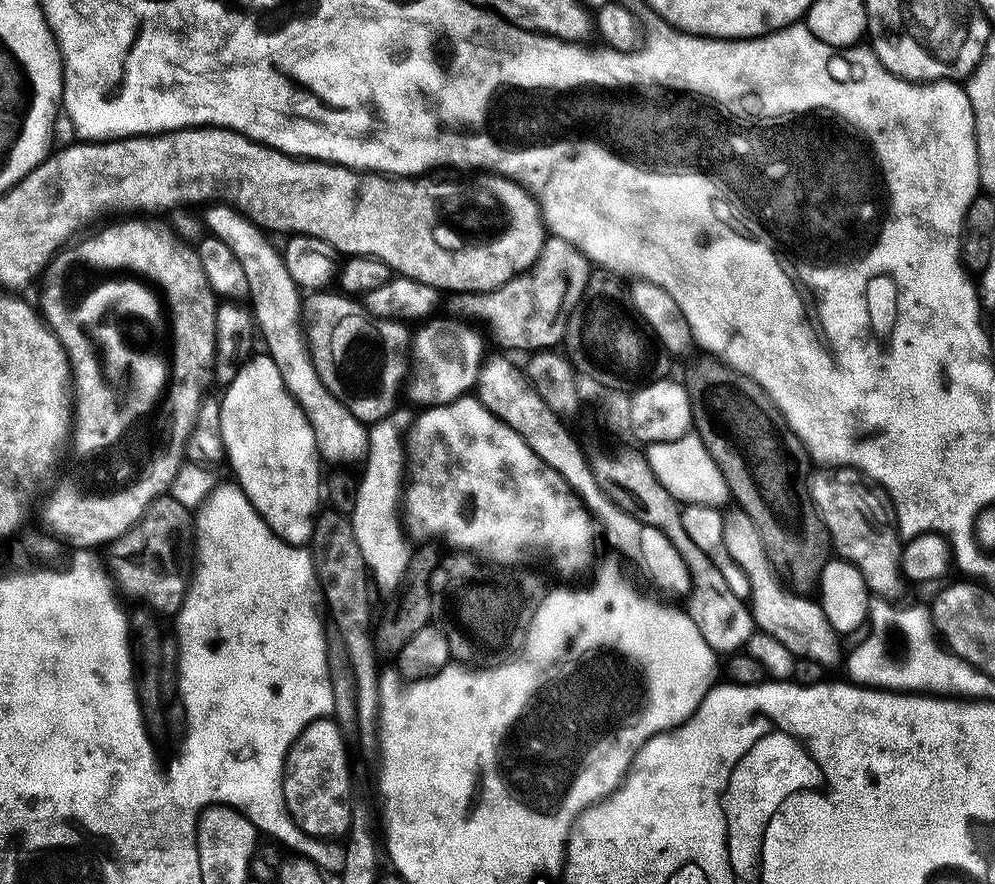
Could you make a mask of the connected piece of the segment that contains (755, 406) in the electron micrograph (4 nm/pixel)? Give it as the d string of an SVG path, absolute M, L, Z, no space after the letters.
M699 355L685 366L682 375L684 389L692 403L695 435L700 436L706 450L710 450L710 458L718 462L718 470L722 470L722 478L726 478L726 486L734 504L736 500L735 507L747 514L754 526L758 526L758 534L762 534L762 546L766 546L766 554L785 585L801 594L811 593L829 562L830 541L826 526L821 522L808 495L808 450L785 422L776 403L751 378L735 372L714 356Z

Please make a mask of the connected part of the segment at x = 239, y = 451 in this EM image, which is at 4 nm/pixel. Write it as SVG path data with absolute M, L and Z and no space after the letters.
M266 354L259 355L245 364L241 363L227 381L228 389L220 400L220 420L218 416L222 452L226 460L228 456L228 464L236 475L235 483L268 529L287 544L304 546L312 539L314 521L318 516L316 507L320 500L322 504L321 461L316 451L314 432L309 427L300 404L294 402L294 398L286 390L282 374L278 374L278 368L274 366L272 359Z

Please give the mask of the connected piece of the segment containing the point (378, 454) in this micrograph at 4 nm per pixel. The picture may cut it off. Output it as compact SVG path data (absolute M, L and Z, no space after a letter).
M397 407L387 420L380 420L368 428L368 455L362 461L364 473L358 476L356 501L350 513L354 542L358 544L358 550L362 550L375 591L377 588L384 598L398 590L412 557L409 537L402 523L402 489L406 484L406 433L414 412L411 407L404 407Z

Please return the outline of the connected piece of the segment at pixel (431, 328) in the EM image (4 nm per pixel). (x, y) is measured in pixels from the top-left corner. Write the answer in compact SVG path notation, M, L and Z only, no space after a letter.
M429 319L415 329L412 338L412 351L410 353L410 371L406 381L406 396L413 400L413 405L420 404L421 409L433 408L439 404L449 404L460 396L469 395L475 389L476 379L480 377L480 368L484 365L486 351L484 352L484 340L476 328L471 328L463 319L460 320L436 320Z

